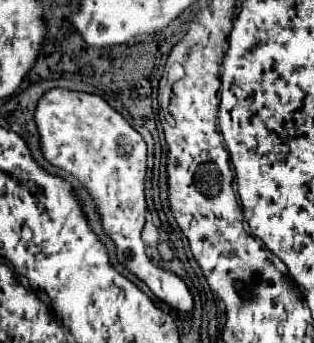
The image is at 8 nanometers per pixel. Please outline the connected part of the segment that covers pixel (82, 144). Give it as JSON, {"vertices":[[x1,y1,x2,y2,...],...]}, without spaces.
{"vertices":[[66,89,46,91,36,105,34,121,40,133,42,157,50,165,72,173,90,191,102,229,116,245,118,263,144,281,160,301,178,311,192,311,194,301,184,281,174,273,152,265,140,237,146,217,146,141,142,135,102,97]]}

